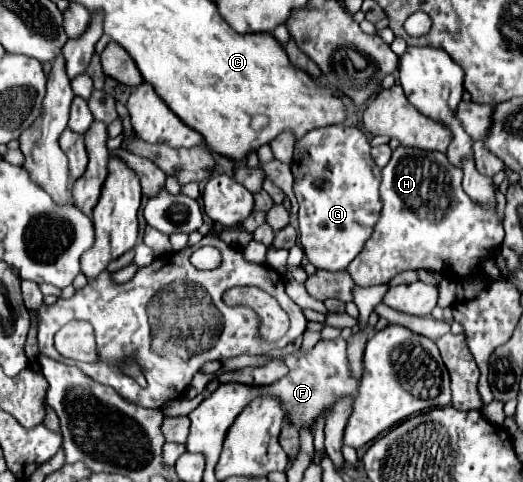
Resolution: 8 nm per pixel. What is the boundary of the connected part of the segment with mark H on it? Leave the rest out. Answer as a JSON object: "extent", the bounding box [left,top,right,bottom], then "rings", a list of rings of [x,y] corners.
{"extent":[346,147,504,285],"rings":[[[398,147],[400,151],[392,153],[390,163],[382,169],[382,213],[380,221],[364,245],[362,253],[346,267],[356,285],[380,285],[388,283],[394,275],[402,271],[418,271],[428,269],[442,273],[454,281],[468,281],[476,275],[480,263],[486,255],[498,247],[504,239],[504,229],[496,209],[484,209],[474,203],[462,189],[462,169],[454,167],[444,153],[440,151],[424,151],[416,147]]]}

